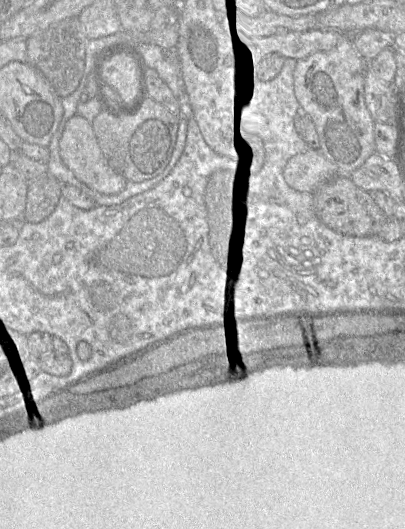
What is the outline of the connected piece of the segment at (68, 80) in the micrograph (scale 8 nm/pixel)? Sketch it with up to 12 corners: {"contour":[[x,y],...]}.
{"contour":[[78,17],[28,37],[27,63],[60,98],[83,77],[88,40]]}

